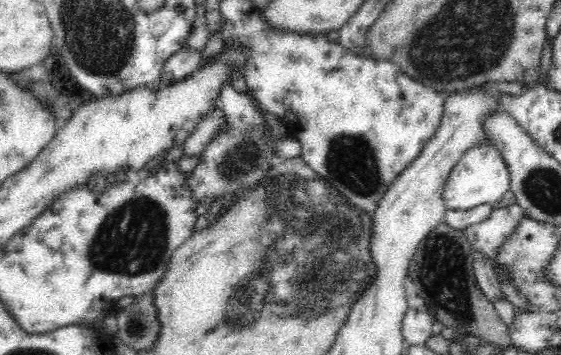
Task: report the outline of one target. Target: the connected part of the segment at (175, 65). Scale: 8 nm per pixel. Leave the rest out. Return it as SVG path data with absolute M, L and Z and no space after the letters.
M188 45L182 47L178 52L175 52L164 63L161 84L168 86L176 80L186 78L188 74L192 74L194 70L198 70L202 62L202 53L204 48L195 49L190 48Z

